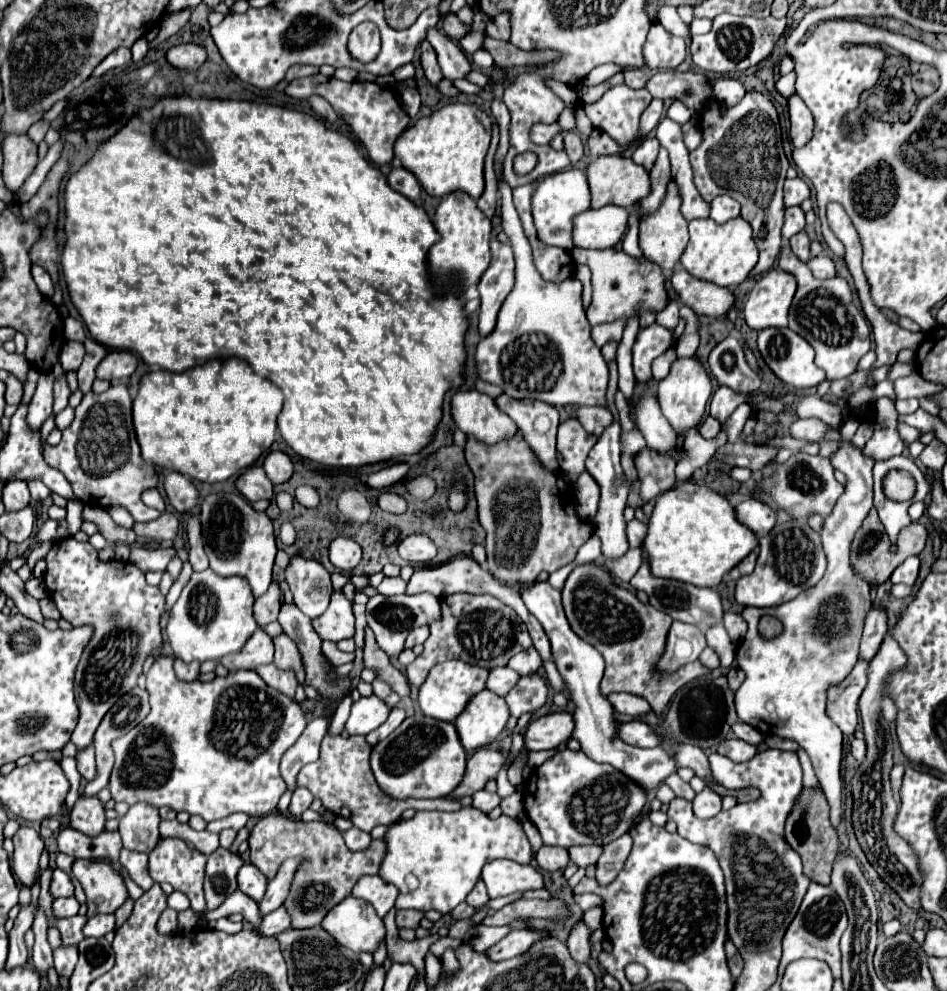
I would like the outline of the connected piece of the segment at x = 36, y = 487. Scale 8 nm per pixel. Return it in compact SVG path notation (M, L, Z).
M32 480L28 482L28 488L31 498L34 501L43 501L49 496L49 488L40 480Z

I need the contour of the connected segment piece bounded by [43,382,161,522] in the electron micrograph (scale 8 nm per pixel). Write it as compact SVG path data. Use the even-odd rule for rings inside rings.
M113 384L107 392L89 392L75 408L75 420L63 430L63 438L57 446L45 444L45 462L65 474L73 486L73 494L87 506L123 506L135 522L155 520L161 512L141 502L143 490L157 486L155 468L147 466L141 458L139 444L133 430L133 400L127 384ZM91 422L91 426L89 426ZM99 422L99 428L97 424Z

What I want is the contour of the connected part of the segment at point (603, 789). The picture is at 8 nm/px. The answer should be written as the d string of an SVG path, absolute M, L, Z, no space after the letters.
M563 750L555 754L551 760L547 760L545 764L541 764L539 768L535 768L533 776L525 782L523 794L525 794L525 812L541 832L543 844L561 846L561 848L571 848L575 844L605 846L617 840L619 836L629 832L629 828L633 826L633 822L637 820L637 816L641 814L647 802L647 794L635 782L631 782L621 772L617 772L613 766L593 762L581 750L579 752Z

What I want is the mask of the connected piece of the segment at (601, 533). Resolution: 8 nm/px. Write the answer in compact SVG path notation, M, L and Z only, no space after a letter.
M613 422L605 432L603 436L597 440L597 444L593 446L589 458L587 458L587 472L595 478L595 482L599 484L599 490L601 490L601 500L599 500L599 510L593 518L593 532L601 538L603 546L601 546L601 554L605 560L615 560L615 558L621 558L627 550L629 550L629 544L627 544L627 536L625 536L625 518L623 518L623 510L625 510L625 504L627 504L627 494L629 494L629 482L625 480L623 476L623 470L621 470L621 464L619 464L619 432L621 432L621 426L617 422Z

